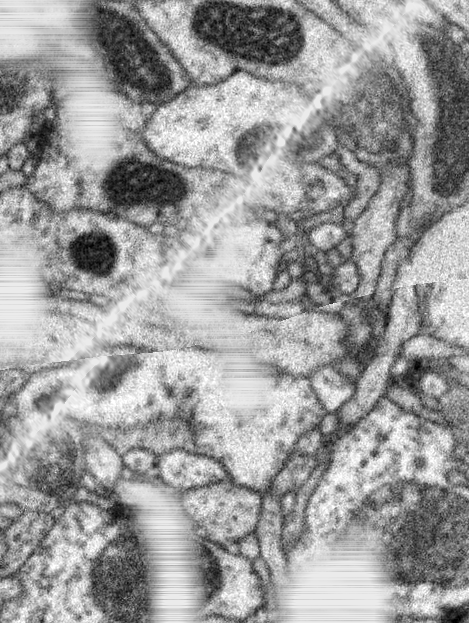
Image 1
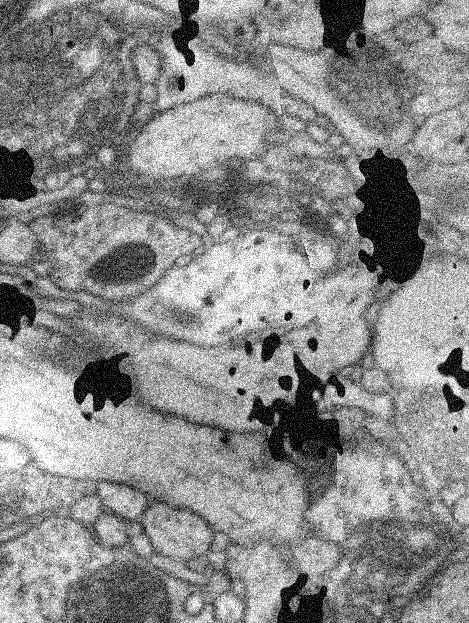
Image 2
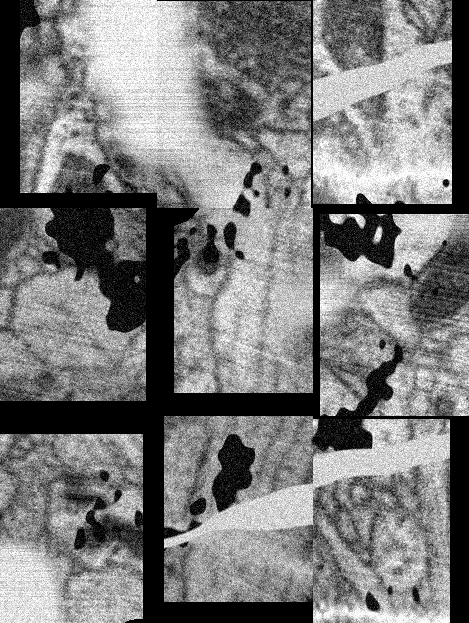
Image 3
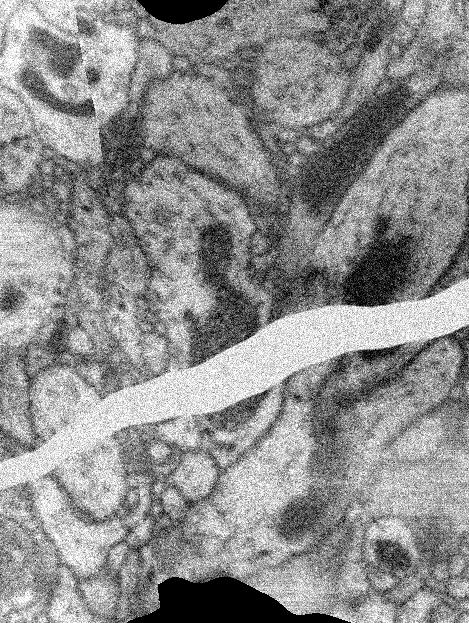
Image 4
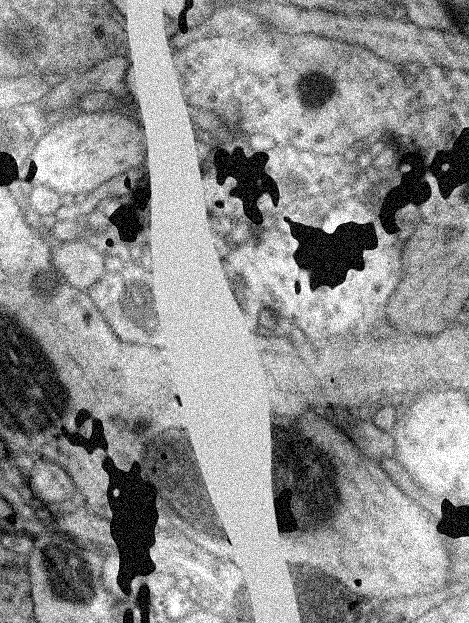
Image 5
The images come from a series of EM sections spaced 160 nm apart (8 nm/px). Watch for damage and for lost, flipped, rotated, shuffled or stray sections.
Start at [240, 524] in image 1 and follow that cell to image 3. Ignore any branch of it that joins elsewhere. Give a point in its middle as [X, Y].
[171, 480]

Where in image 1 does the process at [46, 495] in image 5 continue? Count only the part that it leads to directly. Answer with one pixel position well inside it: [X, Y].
[184, 472]

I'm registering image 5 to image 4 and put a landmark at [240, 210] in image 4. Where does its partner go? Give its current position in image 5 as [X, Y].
[338, 327]

